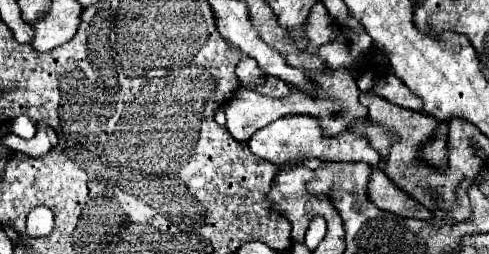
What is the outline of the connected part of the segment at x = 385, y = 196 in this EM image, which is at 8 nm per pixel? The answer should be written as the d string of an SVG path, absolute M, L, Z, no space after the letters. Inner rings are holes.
M374 170L374 174L372 174L370 198L378 208L384 208L384 210L388 210L392 214L398 214L398 216L422 218L422 220L432 218L430 212L422 204L418 204L408 194L398 190L380 170Z

